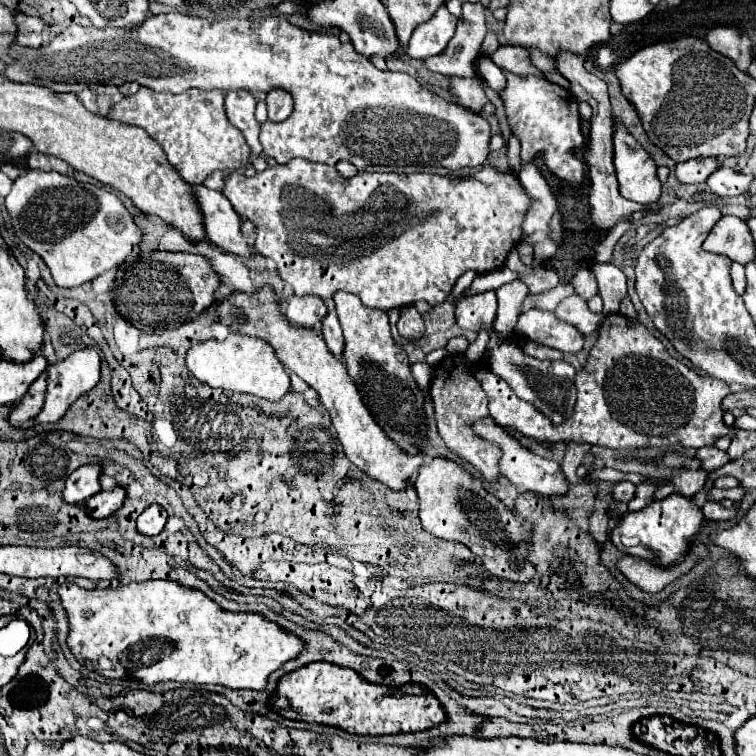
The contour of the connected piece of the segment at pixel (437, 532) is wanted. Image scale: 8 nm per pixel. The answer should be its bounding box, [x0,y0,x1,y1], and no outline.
[415,456,535,582]

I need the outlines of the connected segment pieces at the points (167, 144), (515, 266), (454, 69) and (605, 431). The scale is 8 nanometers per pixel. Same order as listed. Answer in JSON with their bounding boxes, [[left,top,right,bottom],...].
[[107,86,251,184],[507,250,559,296],[425,4,485,76],[473,312,735,450]]

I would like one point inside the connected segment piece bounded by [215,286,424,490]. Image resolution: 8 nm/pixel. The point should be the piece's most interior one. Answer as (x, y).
(258, 313)

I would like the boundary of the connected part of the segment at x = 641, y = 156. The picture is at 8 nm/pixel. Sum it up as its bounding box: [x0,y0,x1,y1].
[613,118,661,206]

